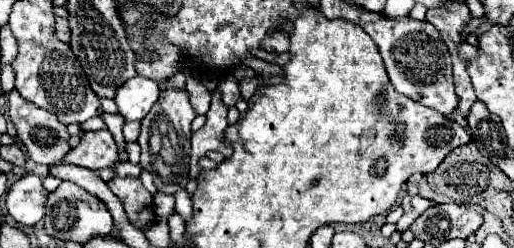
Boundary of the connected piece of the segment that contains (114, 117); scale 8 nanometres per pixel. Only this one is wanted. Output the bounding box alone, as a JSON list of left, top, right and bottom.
[101,112,129,161]

